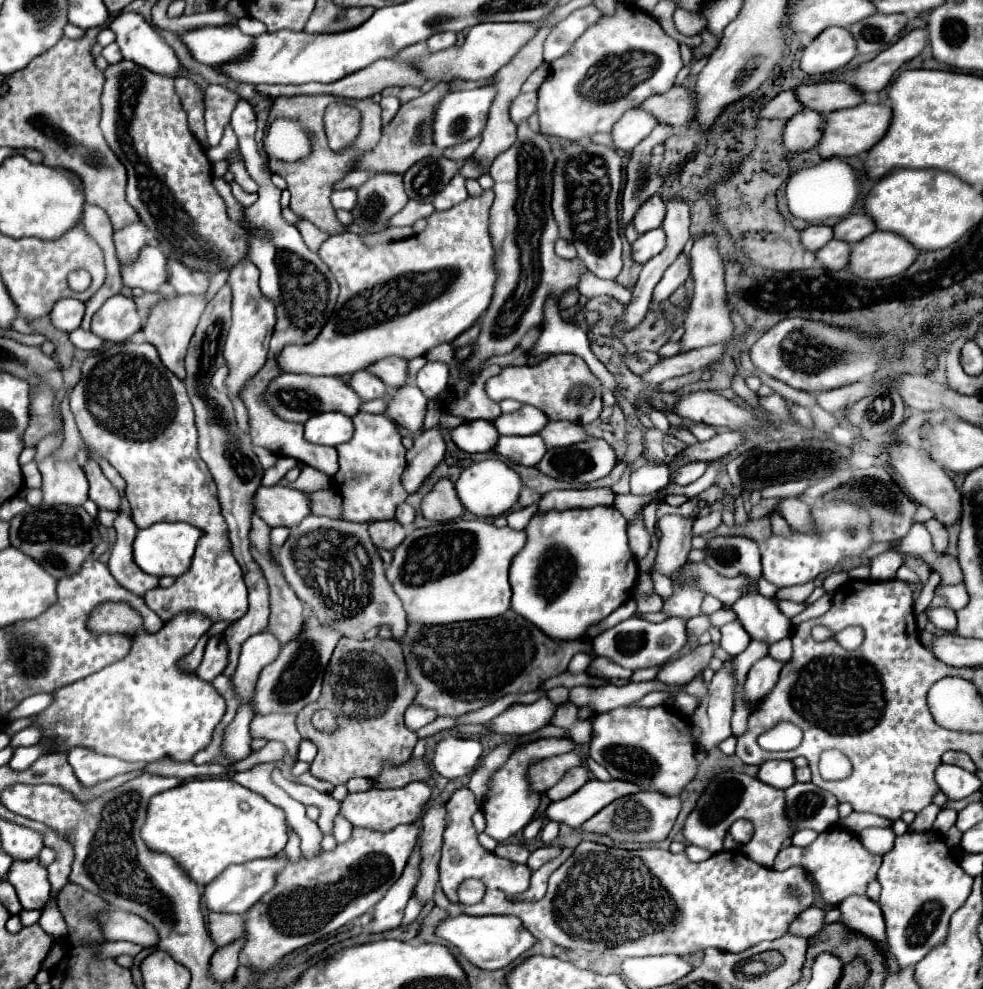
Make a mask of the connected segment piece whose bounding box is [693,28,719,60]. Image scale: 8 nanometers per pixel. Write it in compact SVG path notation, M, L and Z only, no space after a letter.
M705 28L699 36L701 36L703 40L701 40L699 46L693 48L693 56L695 56L695 60L701 60L703 56L709 56L709 54L719 46L719 38L717 38L715 34L711 34L707 28Z

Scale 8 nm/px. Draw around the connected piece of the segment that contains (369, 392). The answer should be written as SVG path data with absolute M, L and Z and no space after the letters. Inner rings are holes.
M363 370L363 372L357 372L353 378L351 378L351 388L355 388L355 392L359 392L359 396L363 396L363 400L375 400L375 398L383 398L387 394L387 386L381 378L377 378L375 374Z

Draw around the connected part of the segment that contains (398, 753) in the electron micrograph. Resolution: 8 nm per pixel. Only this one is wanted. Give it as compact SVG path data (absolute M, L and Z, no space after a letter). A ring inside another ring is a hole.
M379 636L371 640L341 638L327 666L321 698L297 714L299 734L317 746L311 774L339 786L355 776L375 778L387 762L401 764L403 760L409 760L417 734L405 728L403 714L413 698L415 684L411 684L407 676L403 650L397 640L385 640ZM319 708L331 708L335 712L339 728L333 734L315 732L311 726L311 716Z

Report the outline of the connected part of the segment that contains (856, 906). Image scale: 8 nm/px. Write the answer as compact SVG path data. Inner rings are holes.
M847 896L841 904L841 912L843 912L843 918L841 922L875 940L879 944L879 948L887 954L887 966L889 966L889 972L897 972L899 970L899 964L895 964L895 958L889 954L887 950L887 936L885 936L885 922L883 922L883 914L881 914L881 908L877 902L873 902L871 898L867 896Z

